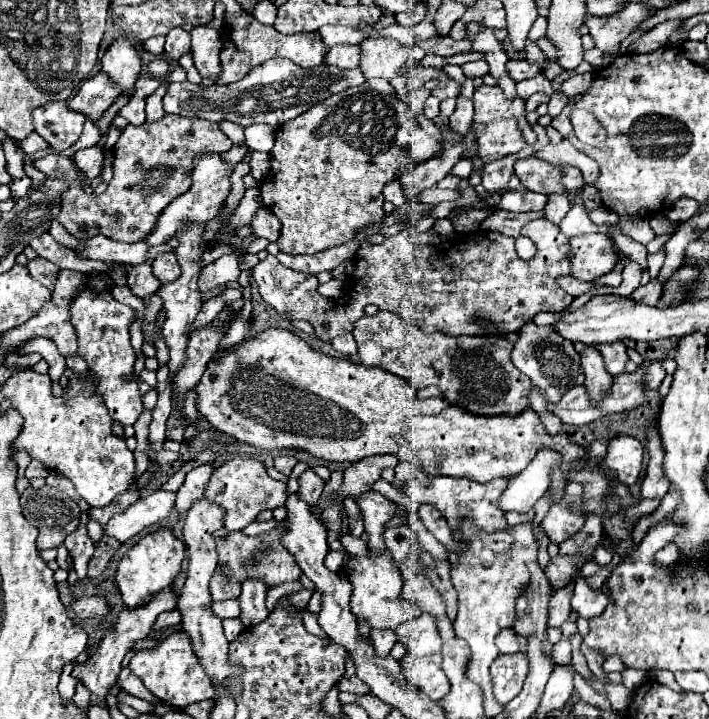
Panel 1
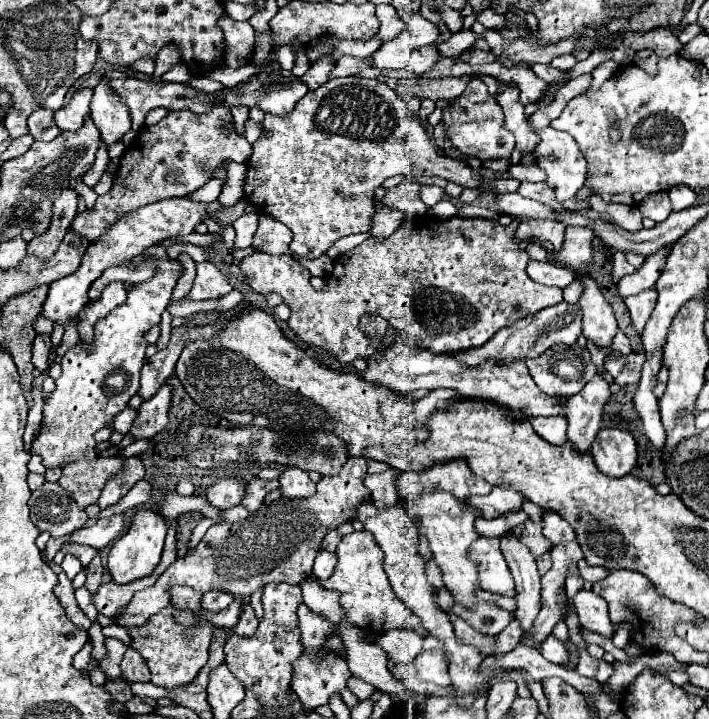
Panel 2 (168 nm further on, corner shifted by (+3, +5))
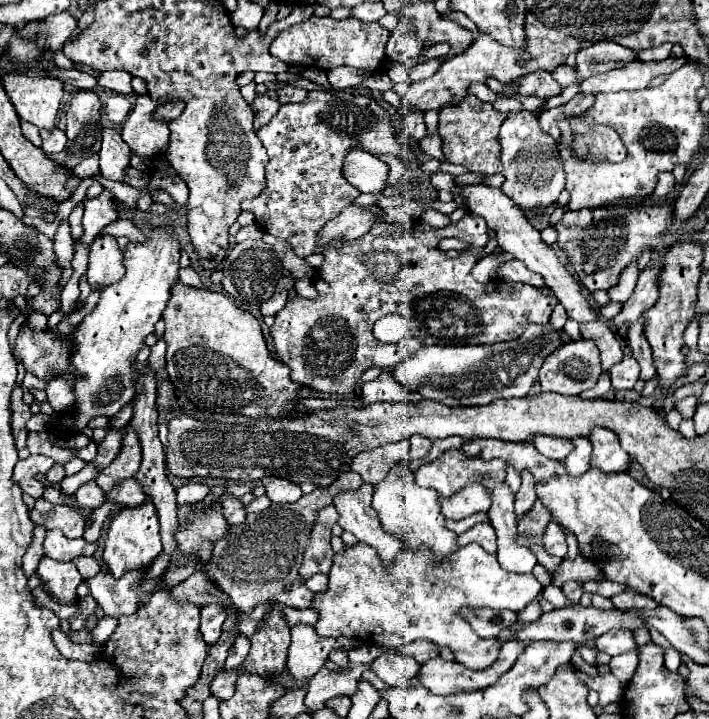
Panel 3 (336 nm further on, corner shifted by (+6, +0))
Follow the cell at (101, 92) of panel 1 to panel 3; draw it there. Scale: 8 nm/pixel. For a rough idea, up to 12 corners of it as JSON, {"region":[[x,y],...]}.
{"region":[[60,128],[40,130],[42,150],[48,156],[64,150],[66,134]]}

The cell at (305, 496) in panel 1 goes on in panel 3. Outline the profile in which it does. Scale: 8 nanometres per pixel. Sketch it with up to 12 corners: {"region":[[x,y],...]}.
{"region":[[264,476],[262,484],[272,502],[296,502],[298,484],[278,476]]}

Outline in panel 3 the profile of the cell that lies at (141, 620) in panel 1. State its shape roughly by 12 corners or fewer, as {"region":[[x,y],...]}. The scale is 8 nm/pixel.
{"region":[[344,472],[270,504],[214,544],[208,576],[240,612],[310,608],[298,576],[316,512],[362,478]]}

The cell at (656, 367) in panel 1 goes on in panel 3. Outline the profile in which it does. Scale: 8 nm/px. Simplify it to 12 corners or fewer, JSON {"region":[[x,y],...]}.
{"region":[[624,356],[610,368],[616,390],[634,388],[638,382],[638,362]]}

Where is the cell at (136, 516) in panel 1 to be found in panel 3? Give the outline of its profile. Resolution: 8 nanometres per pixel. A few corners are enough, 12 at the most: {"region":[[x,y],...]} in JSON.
{"region":[[48,530],[44,556],[68,562],[92,556],[96,544],[70,540],[60,530]]}

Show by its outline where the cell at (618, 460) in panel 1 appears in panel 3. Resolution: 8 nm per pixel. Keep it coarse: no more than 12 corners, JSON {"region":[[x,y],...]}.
{"region":[[596,428],[592,468],[606,474],[628,470],[628,452],[612,430]]}

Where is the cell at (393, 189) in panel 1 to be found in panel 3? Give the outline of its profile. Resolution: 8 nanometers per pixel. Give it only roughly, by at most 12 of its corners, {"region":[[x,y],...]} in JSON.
{"region":[[376,154],[386,162],[388,184],[398,184],[404,178],[406,168],[396,156]]}

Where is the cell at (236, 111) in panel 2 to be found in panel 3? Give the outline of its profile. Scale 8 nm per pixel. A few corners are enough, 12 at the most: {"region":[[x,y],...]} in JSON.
{"region":[[274,2],[264,9],[258,32],[264,35],[276,20],[278,5]]}

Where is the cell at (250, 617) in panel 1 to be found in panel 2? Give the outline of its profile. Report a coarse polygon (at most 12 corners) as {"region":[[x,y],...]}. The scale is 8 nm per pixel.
{"region":[[243,597],[237,635],[253,635],[257,619],[251,601]]}

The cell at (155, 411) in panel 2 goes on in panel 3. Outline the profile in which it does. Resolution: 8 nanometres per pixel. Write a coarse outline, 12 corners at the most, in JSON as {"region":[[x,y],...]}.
{"region":[[122,430],[108,432],[92,460],[104,470],[120,452]]}

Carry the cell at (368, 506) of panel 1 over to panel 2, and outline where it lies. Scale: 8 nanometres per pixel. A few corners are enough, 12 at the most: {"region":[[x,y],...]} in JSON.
{"region":[[395,469],[365,477],[375,507],[397,503]]}

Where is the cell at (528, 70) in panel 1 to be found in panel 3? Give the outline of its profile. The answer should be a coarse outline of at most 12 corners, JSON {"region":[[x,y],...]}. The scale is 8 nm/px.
{"region":[[596,42],[576,56],[582,80],[624,68],[638,54]]}

